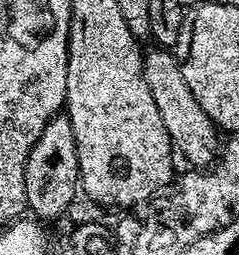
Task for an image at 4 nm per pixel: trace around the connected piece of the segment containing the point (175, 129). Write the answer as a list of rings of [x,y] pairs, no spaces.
[[[167,50],[164,55],[152,55],[150,51],[147,54],[151,57],[143,57],[143,72],[145,81],[149,85],[149,93],[153,93],[153,101],[157,105],[157,113],[161,113],[161,122],[165,124],[165,133],[169,133],[172,144],[195,166],[195,169],[207,169],[216,162],[217,152],[221,147],[218,135],[221,135],[220,128],[197,105],[197,97],[193,97],[193,92],[189,90],[189,84],[185,82],[185,77],[181,77],[178,59],[171,63],[175,57],[170,59],[167,56],[172,53]]]

